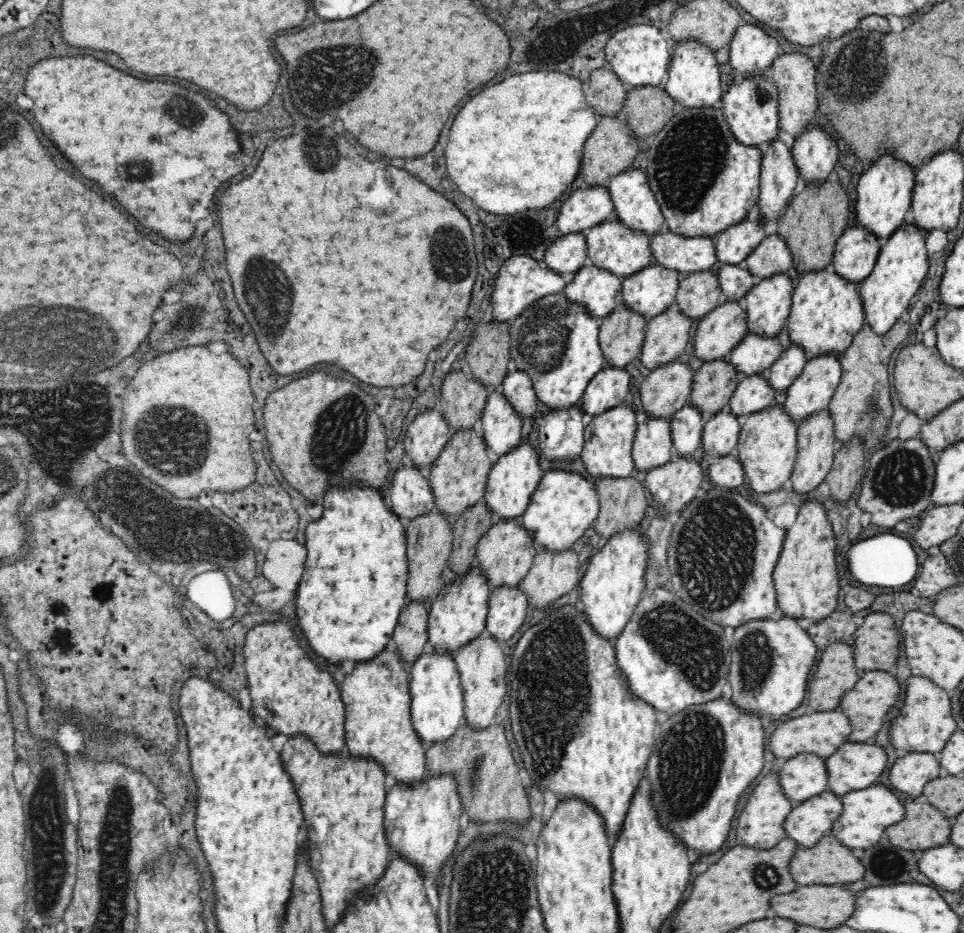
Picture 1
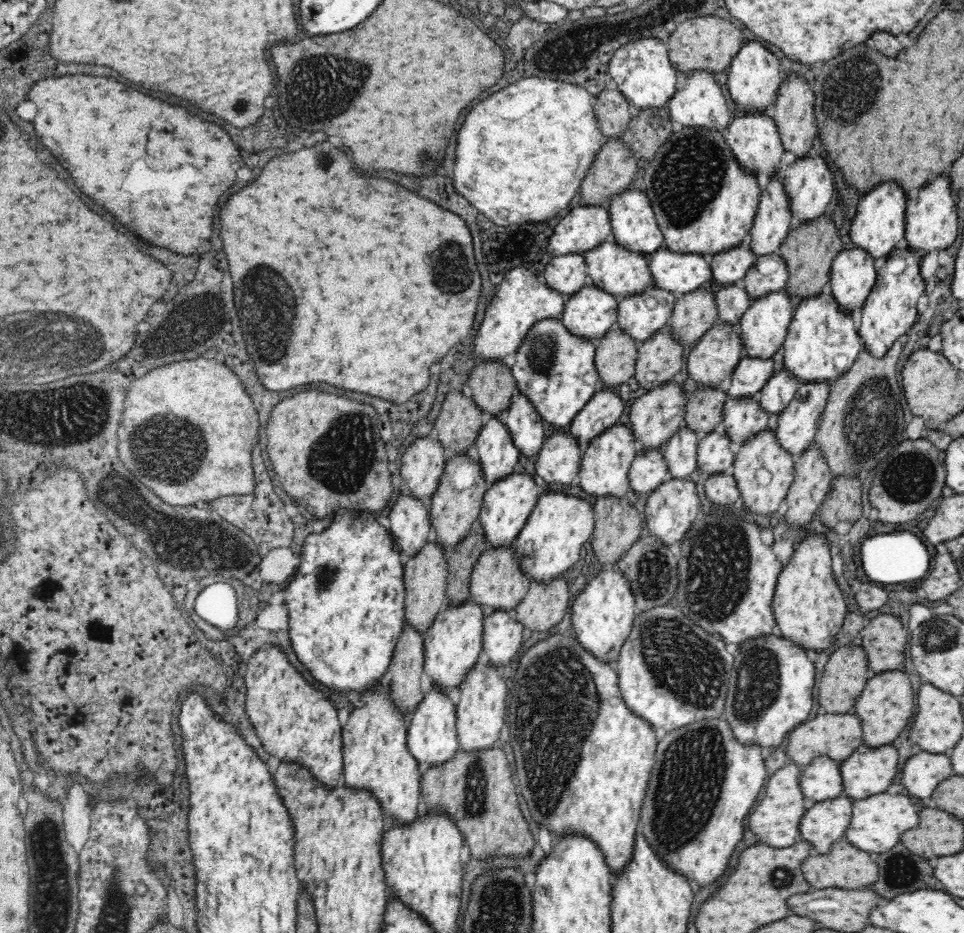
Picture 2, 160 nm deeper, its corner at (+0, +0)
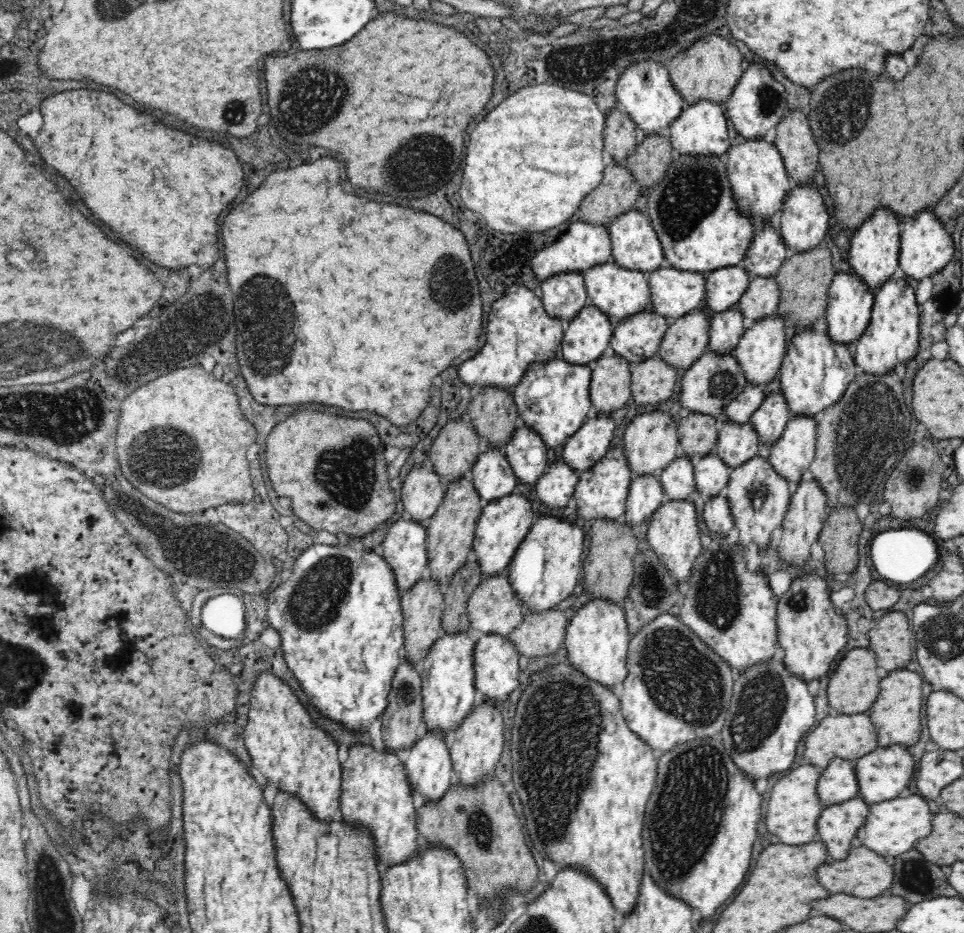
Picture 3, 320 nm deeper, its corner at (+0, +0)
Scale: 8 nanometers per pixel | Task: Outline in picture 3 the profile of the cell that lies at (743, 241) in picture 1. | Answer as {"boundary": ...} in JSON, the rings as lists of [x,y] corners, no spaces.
{"boundary":[[[741,265],[709,272],[705,276],[706,309],[715,315],[736,309],[750,281]]]}

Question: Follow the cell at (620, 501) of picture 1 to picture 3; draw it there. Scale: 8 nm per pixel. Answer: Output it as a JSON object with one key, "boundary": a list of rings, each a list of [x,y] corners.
{"boundary":[[[608,519],[597,520],[592,524],[589,532],[590,547],[586,558],[581,562],[583,588],[588,594],[588,599],[604,599],[618,607],[622,607],[627,599],[634,578],[635,554],[638,551],[637,540],[632,533],[630,525],[624,521],[610,521]]]}

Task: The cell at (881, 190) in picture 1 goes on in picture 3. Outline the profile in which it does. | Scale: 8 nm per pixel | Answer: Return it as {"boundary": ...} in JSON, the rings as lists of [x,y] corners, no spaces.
{"boundary":[[[876,210],[868,222],[863,222],[851,238],[848,262],[851,272],[858,275],[868,291],[878,292],[883,284],[891,281],[899,266],[900,232],[898,220],[888,210]]]}

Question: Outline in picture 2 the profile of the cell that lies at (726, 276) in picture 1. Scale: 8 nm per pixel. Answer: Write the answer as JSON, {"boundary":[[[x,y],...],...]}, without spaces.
{"boundary":[[[742,284],[722,287],[715,295],[717,323],[738,326],[742,315],[751,305],[750,295],[742,289]]]}

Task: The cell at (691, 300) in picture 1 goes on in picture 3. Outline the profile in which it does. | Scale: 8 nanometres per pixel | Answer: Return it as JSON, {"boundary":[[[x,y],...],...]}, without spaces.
{"boundary":[[[699,309],[670,322],[656,356],[669,368],[685,373],[708,352],[710,324],[710,318]]]}

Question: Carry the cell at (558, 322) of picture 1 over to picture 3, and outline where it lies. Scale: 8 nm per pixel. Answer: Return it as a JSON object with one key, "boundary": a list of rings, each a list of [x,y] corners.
{"boundary":[[[559,355],[554,357],[550,364],[536,364],[528,376],[524,376],[524,380],[514,387],[512,396],[516,403],[518,416],[524,420],[525,428],[534,432],[548,448],[552,448],[560,453],[565,442],[570,440],[579,428],[585,423],[591,415],[590,401],[590,384],[592,377],[592,367],[589,366],[573,366],[567,364]]]}

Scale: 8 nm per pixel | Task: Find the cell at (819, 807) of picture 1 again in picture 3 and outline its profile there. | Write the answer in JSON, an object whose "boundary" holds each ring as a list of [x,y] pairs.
{"boundary":[[[860,796],[842,804],[826,806],[817,822],[817,829],[819,840],[826,845],[832,858],[848,858],[858,843],[858,832],[864,828],[870,814],[870,805]]]}

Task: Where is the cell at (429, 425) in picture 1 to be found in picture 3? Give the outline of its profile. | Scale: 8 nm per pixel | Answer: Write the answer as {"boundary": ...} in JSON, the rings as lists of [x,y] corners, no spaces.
{"boundary":[[[424,465],[413,468],[401,488],[404,517],[426,524],[438,512],[444,495],[440,477],[434,471]]]}

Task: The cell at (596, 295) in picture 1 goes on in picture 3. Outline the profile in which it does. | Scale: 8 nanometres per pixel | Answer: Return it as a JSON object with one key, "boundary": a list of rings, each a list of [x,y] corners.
{"boundary":[[[586,305],[563,333],[560,356],[567,364],[592,367],[609,352],[614,325],[594,305]]]}

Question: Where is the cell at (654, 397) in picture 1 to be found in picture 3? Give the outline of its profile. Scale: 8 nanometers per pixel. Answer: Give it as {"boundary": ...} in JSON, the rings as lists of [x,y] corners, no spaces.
{"boundary":[[[655,410],[641,415],[632,413],[630,424],[624,432],[622,449],[626,455],[626,463],[630,467],[630,472],[636,472],[637,476],[660,476],[660,472],[681,454],[678,438],[677,424],[672,421],[670,415]]]}

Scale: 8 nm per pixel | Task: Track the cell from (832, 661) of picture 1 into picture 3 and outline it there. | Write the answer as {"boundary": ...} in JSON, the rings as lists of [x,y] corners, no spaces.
{"boundary":[[[856,647],[848,651],[845,658],[840,661],[834,674],[827,679],[827,696],[829,706],[839,713],[866,713],[874,704],[880,688],[880,676],[878,676],[878,664],[876,653],[870,648]]]}

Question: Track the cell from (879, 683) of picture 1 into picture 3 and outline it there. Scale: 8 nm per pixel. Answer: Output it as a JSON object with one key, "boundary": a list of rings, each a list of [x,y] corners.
{"boundary":[[[898,670],[892,672],[890,676],[886,676],[880,682],[880,694],[869,710],[872,722],[878,730],[880,736],[879,746],[888,748],[892,745],[914,746],[918,744],[922,734],[922,702],[924,702],[924,695],[922,686],[922,678],[916,672],[910,670]]]}

